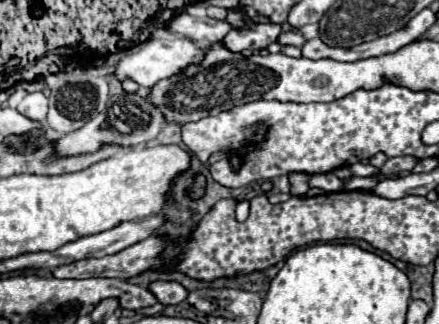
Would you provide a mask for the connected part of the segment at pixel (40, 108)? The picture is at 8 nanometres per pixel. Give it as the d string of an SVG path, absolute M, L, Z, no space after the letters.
M34 92L34 94L26 94L22 98L22 102L18 104L18 112L28 116L30 120L38 120L44 122L46 114L48 114L48 100L42 92Z

